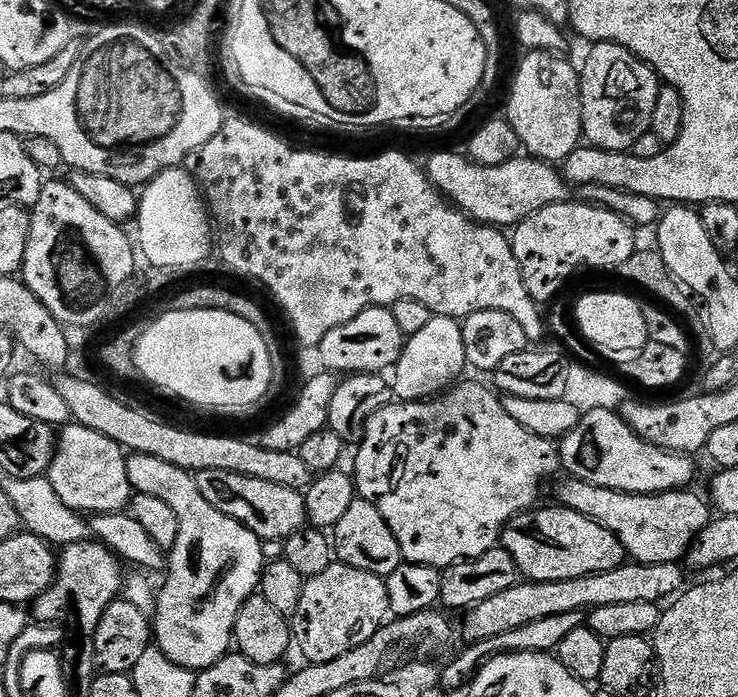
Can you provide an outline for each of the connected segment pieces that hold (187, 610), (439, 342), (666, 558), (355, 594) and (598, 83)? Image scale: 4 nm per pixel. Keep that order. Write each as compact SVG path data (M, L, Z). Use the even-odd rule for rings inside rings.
M137 452L128 456L128 473L133 493L151 494L166 502L174 514L178 514L178 542L170 550L166 560L164 589L159 589L154 613L155 647L183 668L203 670L212 668L223 656L229 655L236 635L236 619L242 606L254 595L260 586L260 575L264 572L266 557L265 545L253 532L246 530L234 518L222 514L222 510L214 510L206 498L202 498L202 490L198 490L196 478L187 468L179 468L170 462L162 462L162 458L154 458L150 454Z
M433 316L419 334L407 337L404 353L394 369L394 396L397 401L411 402L435 398L453 382L459 381L468 359L462 349L460 324L451 318ZM452 348L456 352L452 352ZM452 380L452 381L451 381Z
M564 478L560 482L556 488L556 496L560 499L557 501L610 530L610 534L622 542L625 553L638 564L675 564L683 561L700 532L706 530L714 518L709 501L705 497L704 501L693 490L673 490L651 496L606 490L606 486L594 486L575 478Z
M333 562L322 574L305 579L298 610L290 618L292 639L307 663L334 662L334 658L342 658L342 654L374 638L389 616L385 577Z
M593 43L584 60L584 68L579 69L580 93L582 94L582 126L583 139L591 147L609 154L627 153L642 138L642 134L649 132L654 118L654 102L658 102L658 94L662 81L656 71L646 62L642 62L630 50L617 44Z

